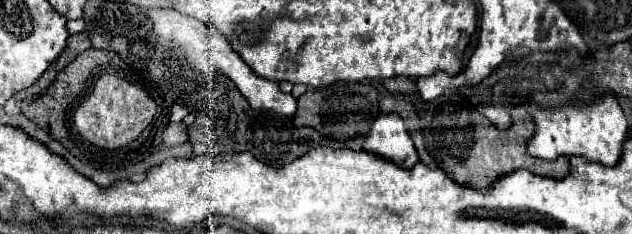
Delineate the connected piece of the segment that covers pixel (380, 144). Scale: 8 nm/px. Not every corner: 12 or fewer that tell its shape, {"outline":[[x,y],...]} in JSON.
{"outline":[[397,113],[377,117],[363,149],[403,169],[419,153]]}

